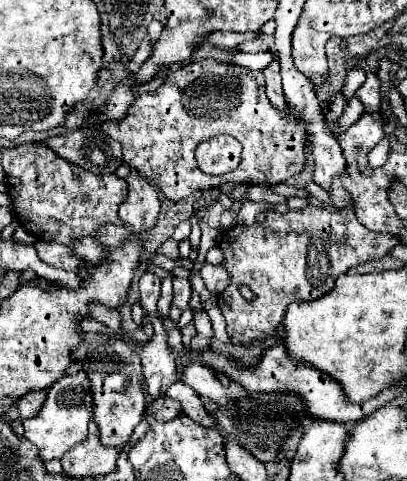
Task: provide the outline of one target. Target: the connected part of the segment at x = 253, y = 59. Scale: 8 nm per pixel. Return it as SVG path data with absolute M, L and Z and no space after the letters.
M235 52L229 56L229 60L233 64L239 64L239 66L245 66L249 70L263 70L265 64L271 62L271 54L267 52L259 52L259 54L245 54L245 52Z

